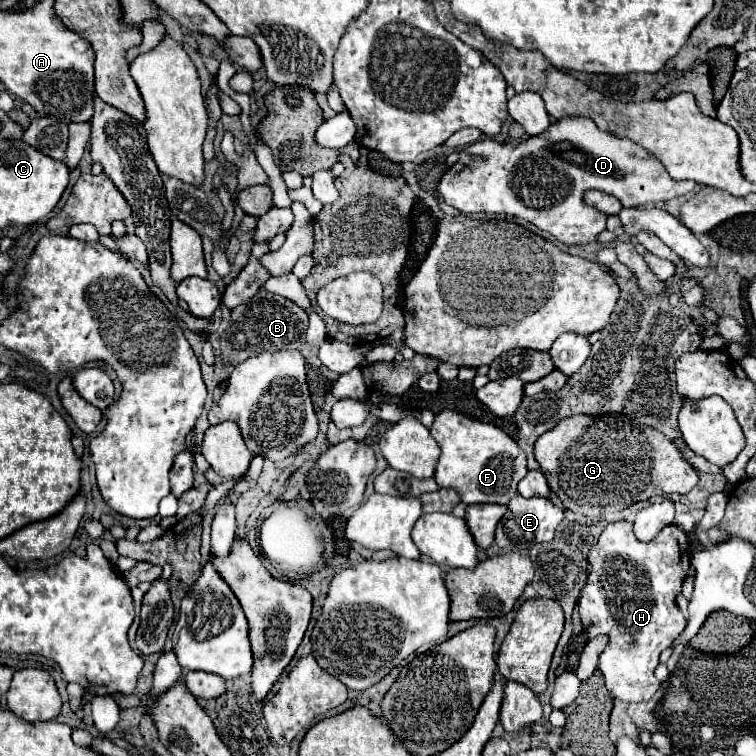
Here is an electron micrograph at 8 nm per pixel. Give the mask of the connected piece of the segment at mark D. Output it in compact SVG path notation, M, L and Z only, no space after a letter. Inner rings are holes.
M563 117L563 119L551 123L541 135L529 137L527 141L521 141L521 143L497 143L495 139L481 139L481 141L469 145L469 147L467 147L465 151L461 151L459 155L461 155L461 157L459 157L459 161L455 163L455 167L451 167L451 169L443 175L443 179L439 181L439 187L437 187L439 197L441 197L447 205L455 207L455 209L461 211L463 215L469 215L469 213L501 215L501 213L503 213L503 215L511 215L511 217L521 217L521 219L525 219L525 221L537 225L539 229L551 233L557 241L565 243L565 245L589 245L589 243L595 243L595 241L597 241L597 235L599 235L601 231L605 231L605 215L603 215L601 211L597 211L597 209L593 209L593 207L587 207L587 205L583 203L585 191L597 189L597 191L609 193L609 195L617 197L617 199L621 201L623 207L643 207L643 205L653 205L653 203L661 203L661 201L671 201L671 199L677 197L677 193L679 193L679 195L685 195L687 191L693 189L693 181L681 181L681 183L677 183L675 179L671 179L669 173L667 173L667 169L661 165L661 161L657 161L647 149L639 147L637 143L633 143L633 141L629 141L629 139L619 139L619 137L615 137L615 135L609 135L609 133L601 131L589 117Z

